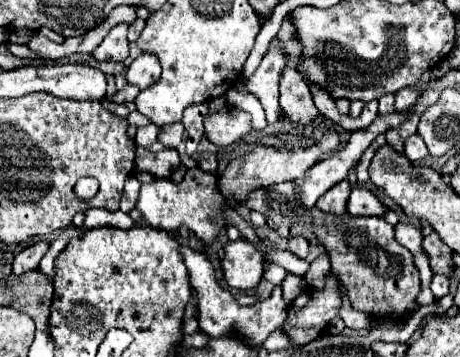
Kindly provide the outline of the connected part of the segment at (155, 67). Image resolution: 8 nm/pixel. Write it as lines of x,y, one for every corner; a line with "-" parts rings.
145,52
139,58
135,58
133,64
127,68
127,82
145,90
147,86
159,80
159,74
161,74
159,58
155,58
155,54

